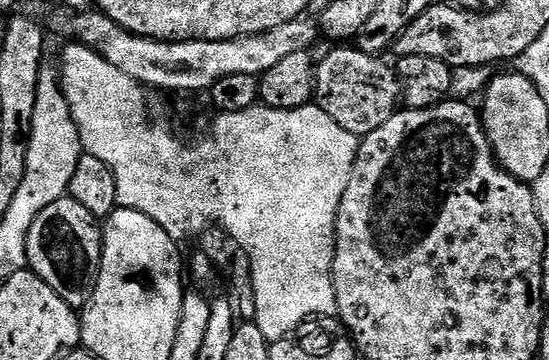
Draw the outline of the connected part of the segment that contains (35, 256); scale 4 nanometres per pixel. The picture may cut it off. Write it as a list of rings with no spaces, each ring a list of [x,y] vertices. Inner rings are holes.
[[[70,197],[53,201],[49,209],[37,213],[33,229],[29,229],[27,242],[27,266],[61,297],[69,306],[82,309],[91,299],[95,288],[95,276],[99,274],[99,262],[103,256],[103,232],[89,209],[77,205]]]

